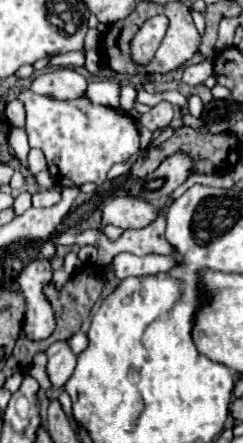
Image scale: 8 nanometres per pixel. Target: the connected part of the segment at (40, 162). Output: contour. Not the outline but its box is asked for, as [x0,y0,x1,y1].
[28,148,46,174]

